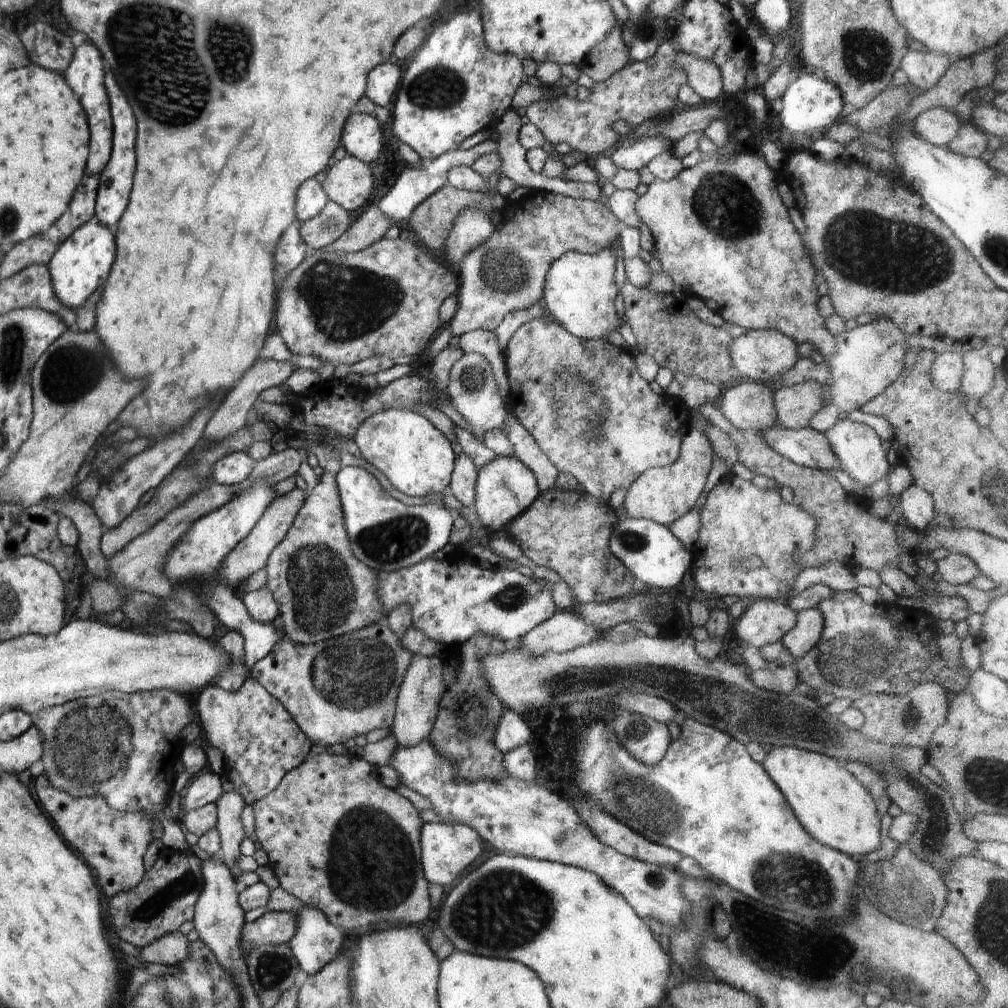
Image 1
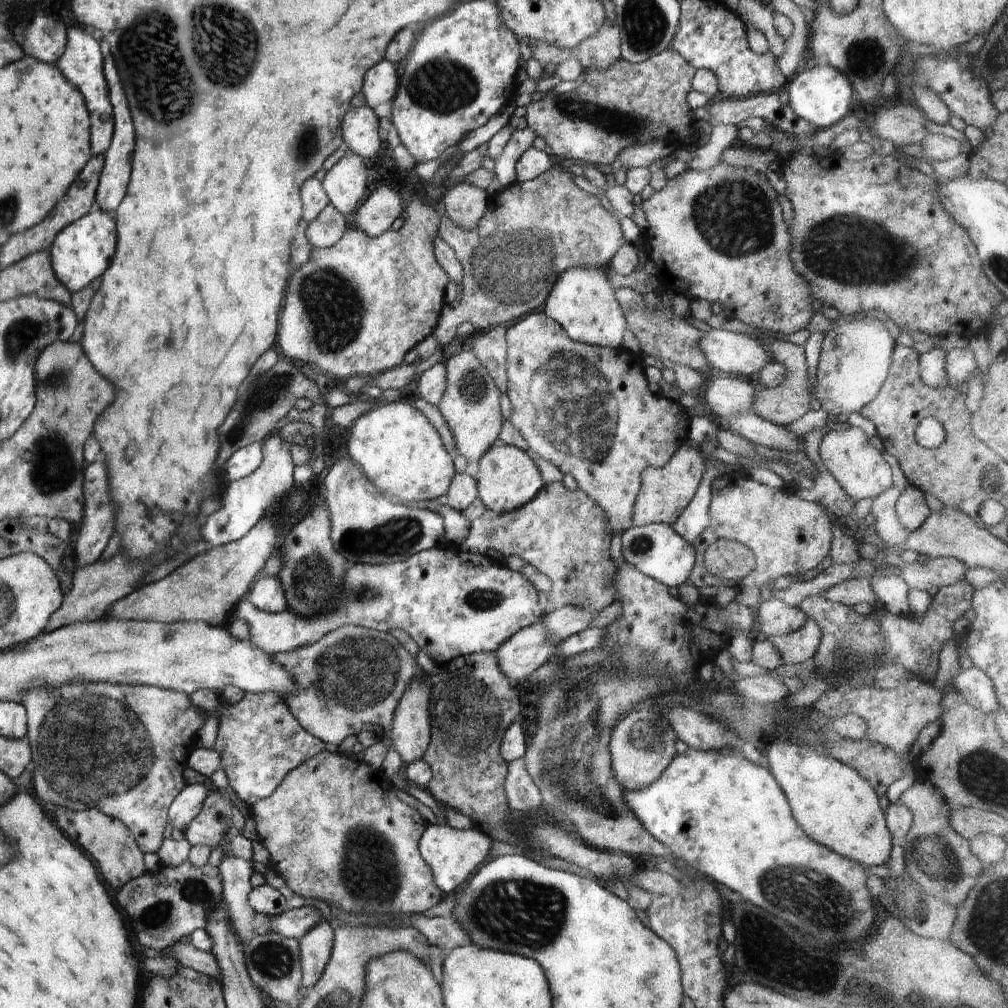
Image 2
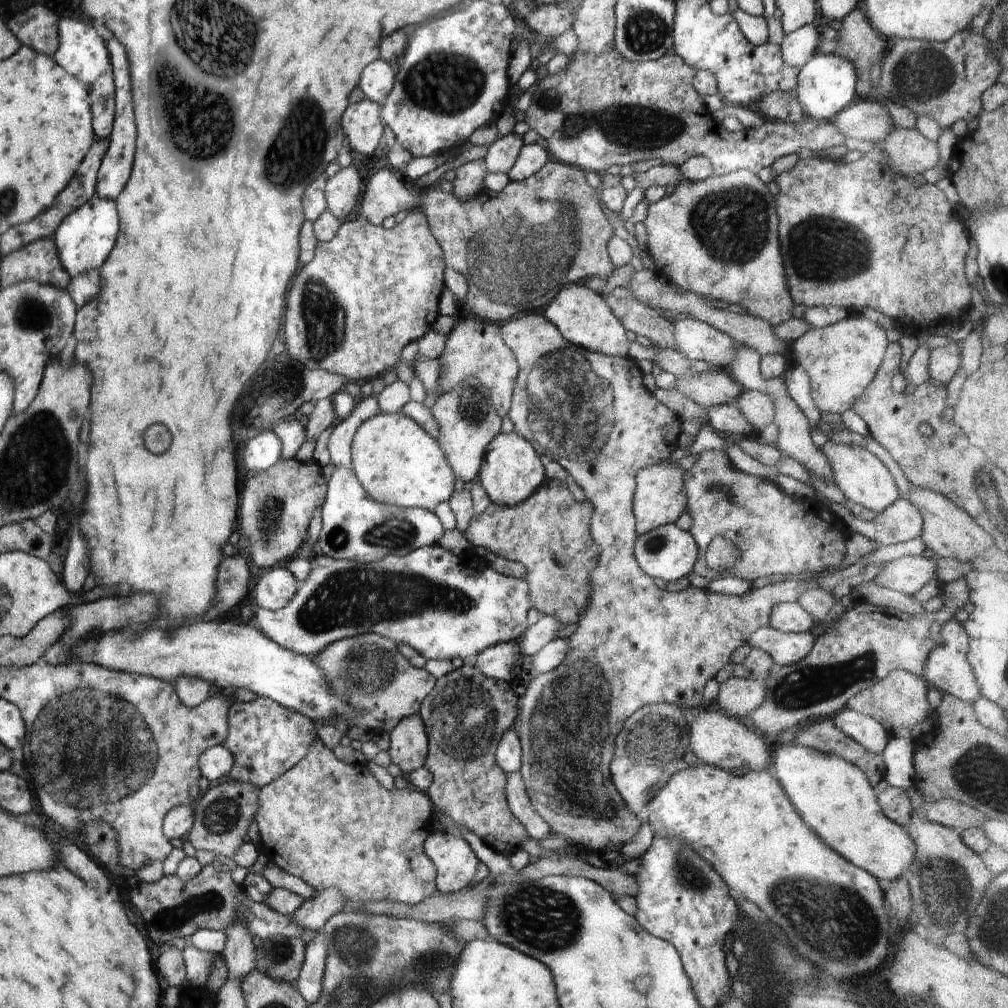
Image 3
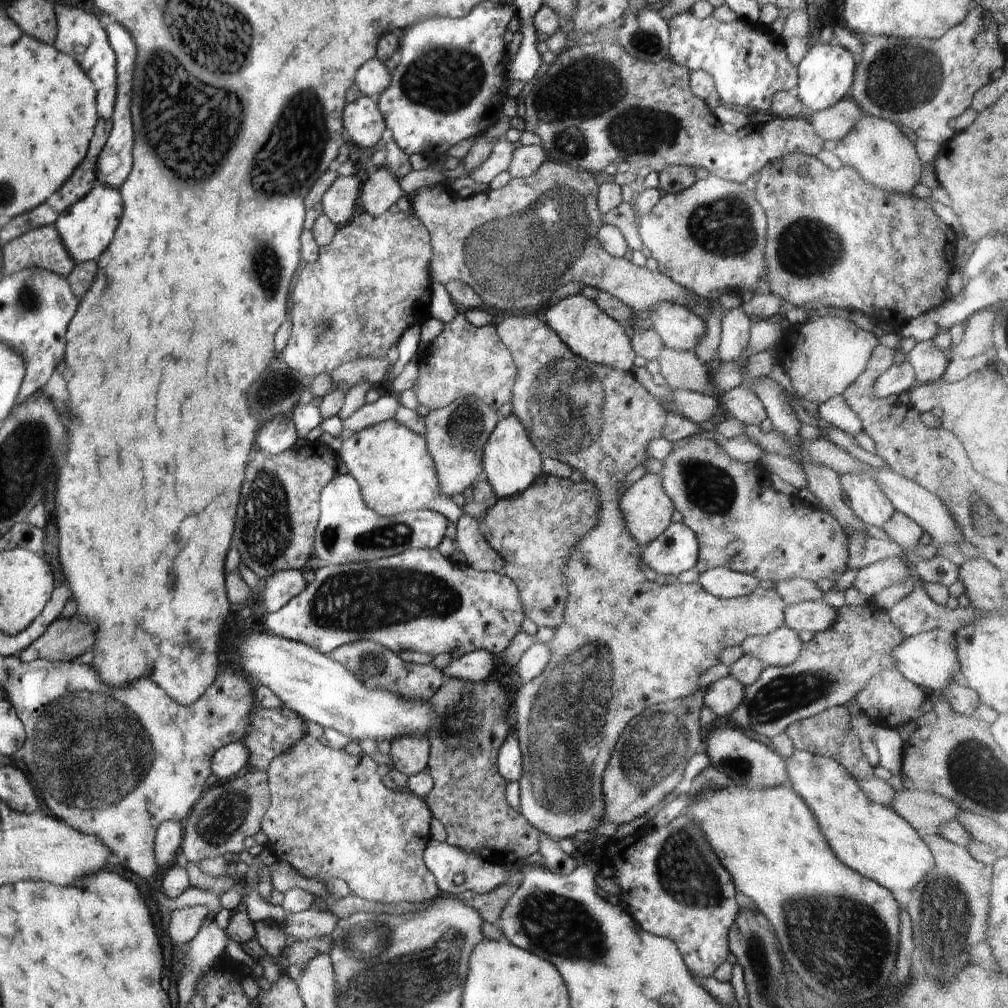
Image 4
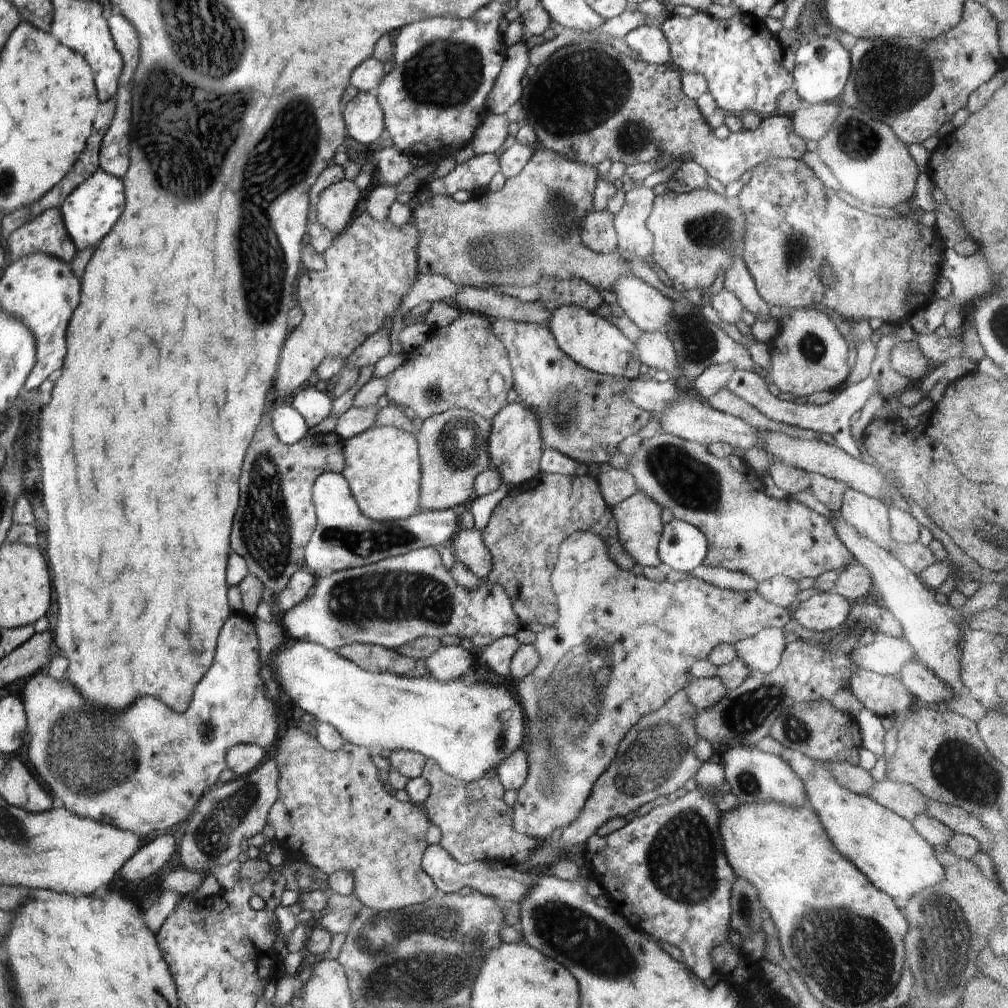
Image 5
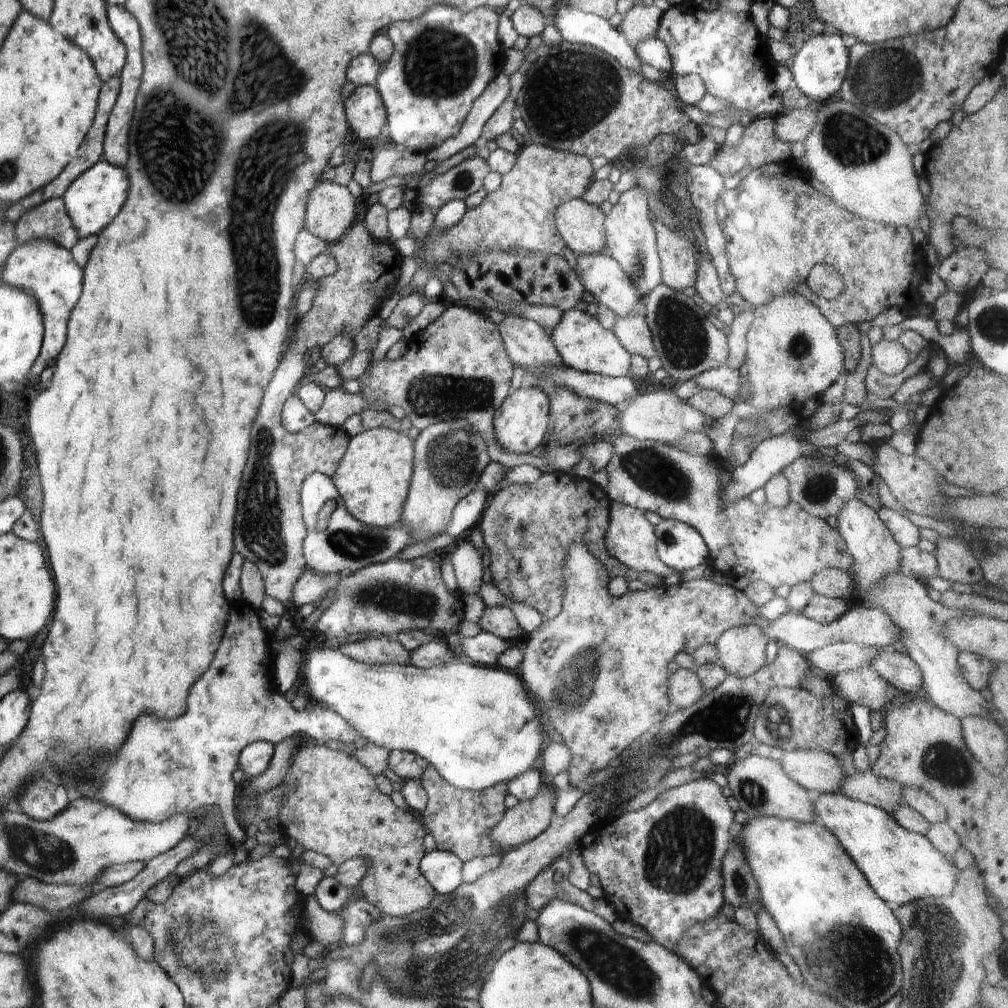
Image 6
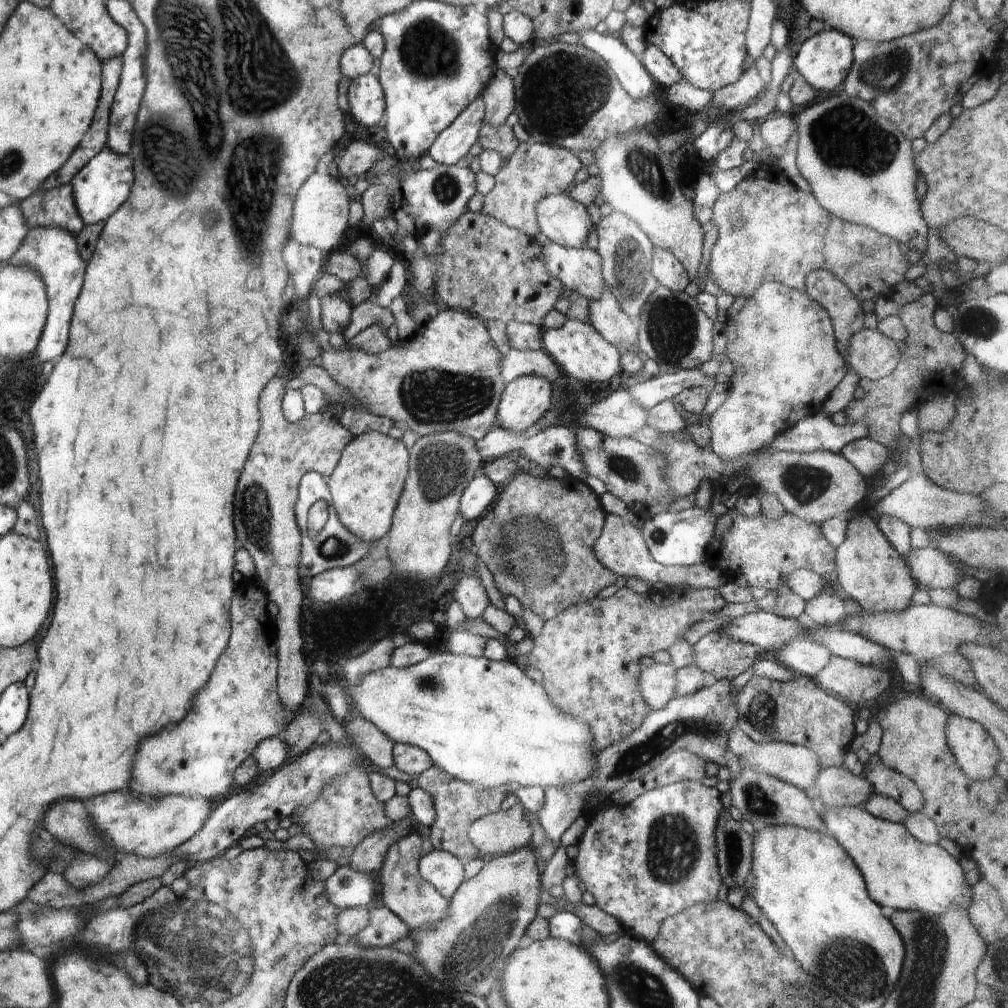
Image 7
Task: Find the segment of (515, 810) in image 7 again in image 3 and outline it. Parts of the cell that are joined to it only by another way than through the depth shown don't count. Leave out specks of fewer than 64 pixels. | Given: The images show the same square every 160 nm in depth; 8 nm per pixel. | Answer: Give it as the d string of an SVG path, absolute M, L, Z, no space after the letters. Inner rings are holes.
M540 312L525 313L516 318L507 320L501 324L501 337L504 344L514 353L519 364L519 371L514 383L511 396L511 405L508 418L512 421L514 432L527 440L543 459L558 461L558 464L565 468L574 482L583 490L585 498L590 500L593 506L591 516L591 538L599 546L599 561L590 573L592 592L589 605L582 618L577 622L576 631L569 636L571 649L560 666L547 673L533 674L533 679L529 682L528 688L523 695L522 710L520 710L520 730L516 728L519 736L523 753L521 754L521 767L519 773L523 778L526 792L528 793L532 806L536 812L548 822L549 828L554 830L554 834L562 834L562 838L572 841L573 849L586 849L590 852L602 853L607 849L618 849L626 842L630 842L638 832L642 824L642 816L636 816L624 802L622 796L617 791L613 783L609 769L615 751L614 740L623 727L624 721L634 714L639 708L646 705L658 703L672 703L679 707L684 707L692 712L703 707L703 690L708 680L715 678L716 673L731 662L732 653L749 640L749 636L760 627L769 626L771 608L778 604L797 602L799 596L802 596L811 584L801 583L800 581L782 580L766 584L766 586L748 590L742 596L725 595L713 593L707 589L701 589L690 586L683 591L673 593L668 589L662 590L655 583L651 576L648 576L639 567L634 559L633 548L637 537L635 529L635 516L633 513L633 498L637 487L635 476L637 472L644 467L655 465L669 459L670 454L678 447L678 438L682 433L681 421L666 405L660 403L654 397L653 393L648 391L642 383L644 374L638 366L638 362L626 354L624 357L606 356L602 353L587 351L584 347L568 342L562 336L562 333L550 322L544 314Z

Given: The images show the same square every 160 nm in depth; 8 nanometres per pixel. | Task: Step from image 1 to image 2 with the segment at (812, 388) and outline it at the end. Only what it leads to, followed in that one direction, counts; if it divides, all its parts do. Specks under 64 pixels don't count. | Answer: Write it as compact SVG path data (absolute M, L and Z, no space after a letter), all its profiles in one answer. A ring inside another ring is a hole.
M763 338L772 360L780 361L787 370L785 381L771 389L764 389L757 392L755 403L753 404L753 412L758 416L765 418L774 424L784 425L792 424L794 420L798 420L810 411L811 388L809 387L809 374L807 373L807 360L803 346L795 345L787 341L772 340L772 338Z

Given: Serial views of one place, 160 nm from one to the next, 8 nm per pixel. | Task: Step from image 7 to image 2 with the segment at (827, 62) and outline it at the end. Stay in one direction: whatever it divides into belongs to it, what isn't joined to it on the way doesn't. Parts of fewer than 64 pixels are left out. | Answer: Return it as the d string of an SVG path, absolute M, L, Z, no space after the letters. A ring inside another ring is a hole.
M829 64L818 65L811 69L806 69L801 74L795 74L790 80L787 81L788 87L788 104L790 108L793 108L793 111L804 120L807 120L810 126L815 127L815 130L819 134L824 134L826 129L829 126L832 126L842 120L845 116L850 115L851 113L851 104L852 100L852 87L851 84L846 80L846 77L839 71L836 70L833 66Z

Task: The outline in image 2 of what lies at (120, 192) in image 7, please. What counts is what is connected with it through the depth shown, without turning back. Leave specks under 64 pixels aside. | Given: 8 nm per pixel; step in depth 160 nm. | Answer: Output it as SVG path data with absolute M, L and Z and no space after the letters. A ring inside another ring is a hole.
M98 203L92 204L89 214L63 228L54 239L51 254L53 271L70 294L82 291L94 278L102 276L114 258L116 224Z

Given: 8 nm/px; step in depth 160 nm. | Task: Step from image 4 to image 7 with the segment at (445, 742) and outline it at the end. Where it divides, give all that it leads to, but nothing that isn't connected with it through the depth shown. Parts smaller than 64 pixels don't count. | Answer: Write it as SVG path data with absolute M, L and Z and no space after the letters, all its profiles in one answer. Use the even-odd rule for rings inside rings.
M432 765L428 770L422 772L417 777L417 785L422 788L433 798L436 818L434 824L429 826L427 833L436 850L443 849L450 852L464 864L474 858L485 857L482 851L470 840L470 825L479 818L490 813L500 811L502 800L508 795L511 787L504 785L492 788L476 788L462 780L451 777L436 765Z

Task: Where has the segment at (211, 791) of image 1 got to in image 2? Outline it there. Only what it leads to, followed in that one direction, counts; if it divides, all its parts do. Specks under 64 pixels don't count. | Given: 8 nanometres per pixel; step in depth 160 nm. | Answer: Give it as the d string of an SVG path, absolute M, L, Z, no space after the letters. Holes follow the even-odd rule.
M187 783L169 806L168 823L184 830L198 816L209 792L202 783Z

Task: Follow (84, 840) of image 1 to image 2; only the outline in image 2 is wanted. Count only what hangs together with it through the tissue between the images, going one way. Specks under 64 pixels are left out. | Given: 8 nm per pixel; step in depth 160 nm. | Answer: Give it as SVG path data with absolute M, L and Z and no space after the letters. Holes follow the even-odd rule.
M53 807L55 822L96 864L102 873L102 878L110 884L116 892L126 883L140 878L146 873L144 867L144 853L138 846L130 828L116 817L103 813L99 808L75 811L64 807Z

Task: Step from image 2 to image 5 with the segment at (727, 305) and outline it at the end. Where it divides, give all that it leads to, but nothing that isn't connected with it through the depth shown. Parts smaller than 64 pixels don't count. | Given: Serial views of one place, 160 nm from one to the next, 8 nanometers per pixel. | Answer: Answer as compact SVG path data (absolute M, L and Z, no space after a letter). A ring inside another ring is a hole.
M711 188L693 190L687 193L677 193L667 190L663 194L655 196L652 212L646 219L646 226L653 236L653 249L651 254L654 259L654 263L664 269L664 272L666 272L666 276L664 278L667 278L667 281L670 282L671 286L678 292L692 290L694 288L709 289L716 278L718 270L720 270L720 268L729 269L733 265L732 262L734 262L734 254L736 254L736 250L738 250L738 248L740 248L739 258L742 258L742 248L744 248L744 232L746 232L746 216L744 216L744 212L740 210L738 200L724 198L724 195L717 194Z

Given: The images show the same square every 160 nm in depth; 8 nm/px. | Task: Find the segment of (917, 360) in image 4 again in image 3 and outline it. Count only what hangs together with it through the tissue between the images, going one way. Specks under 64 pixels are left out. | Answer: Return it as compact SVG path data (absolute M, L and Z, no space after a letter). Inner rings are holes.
M953 342L940 348L928 348L930 351L928 374L932 383L946 385L956 374L961 367L959 346L960 342Z

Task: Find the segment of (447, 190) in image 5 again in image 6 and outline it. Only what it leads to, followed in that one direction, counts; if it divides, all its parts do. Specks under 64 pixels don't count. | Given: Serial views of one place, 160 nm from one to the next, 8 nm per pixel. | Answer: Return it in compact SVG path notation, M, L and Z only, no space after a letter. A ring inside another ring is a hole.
M470 156L446 173L436 174L427 187L417 190L416 208L423 202L436 212L447 202L464 200L483 187L489 172L486 159Z

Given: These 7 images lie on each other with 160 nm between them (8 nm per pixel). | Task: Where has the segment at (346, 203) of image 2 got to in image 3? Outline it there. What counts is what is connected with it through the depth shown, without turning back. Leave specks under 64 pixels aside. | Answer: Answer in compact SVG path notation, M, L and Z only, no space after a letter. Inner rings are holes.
M354 165L341 168L325 184L327 209L341 222L350 217L358 196L364 191L364 181L360 179Z

